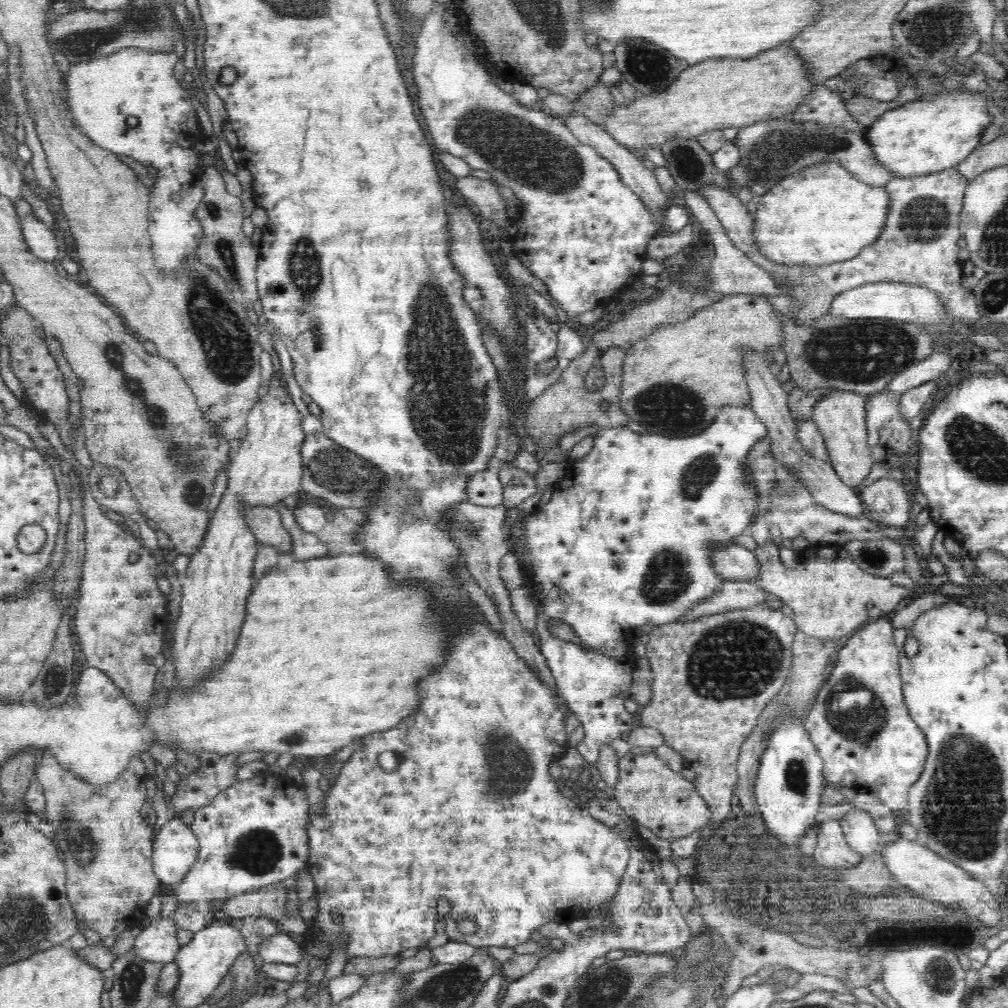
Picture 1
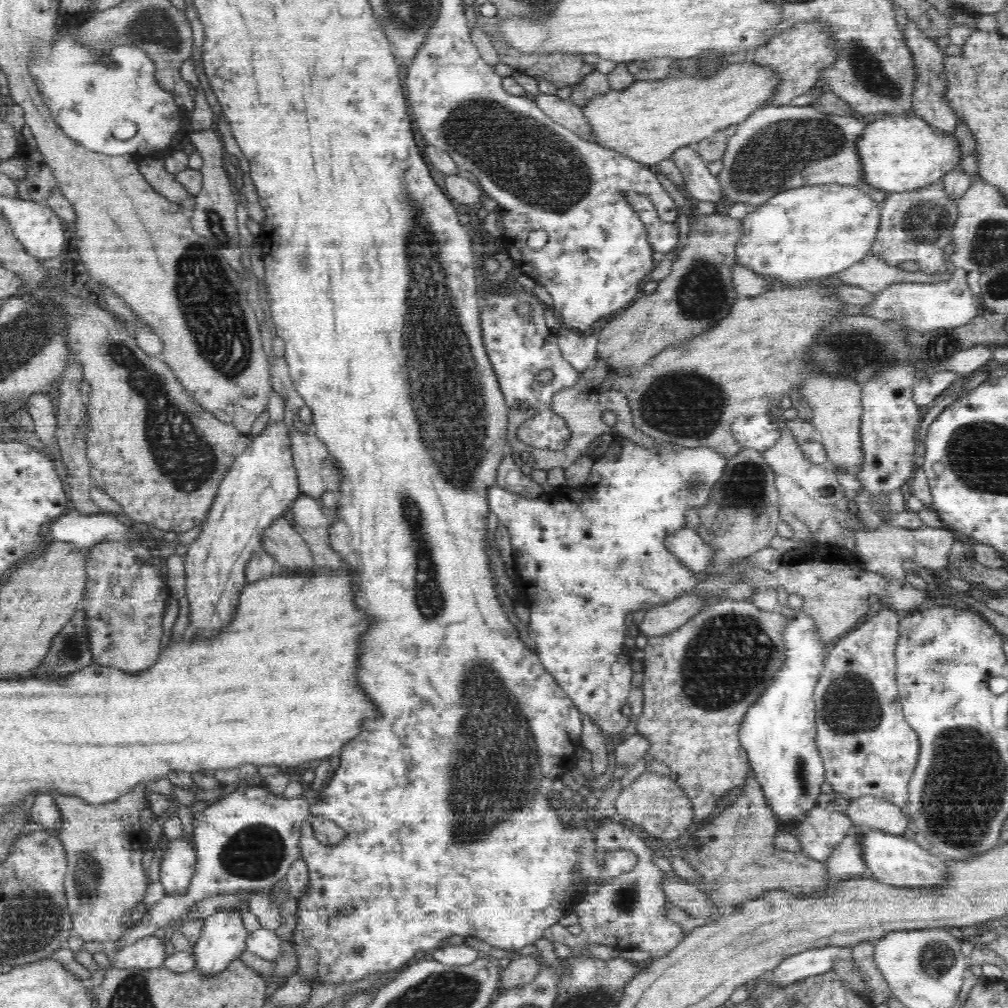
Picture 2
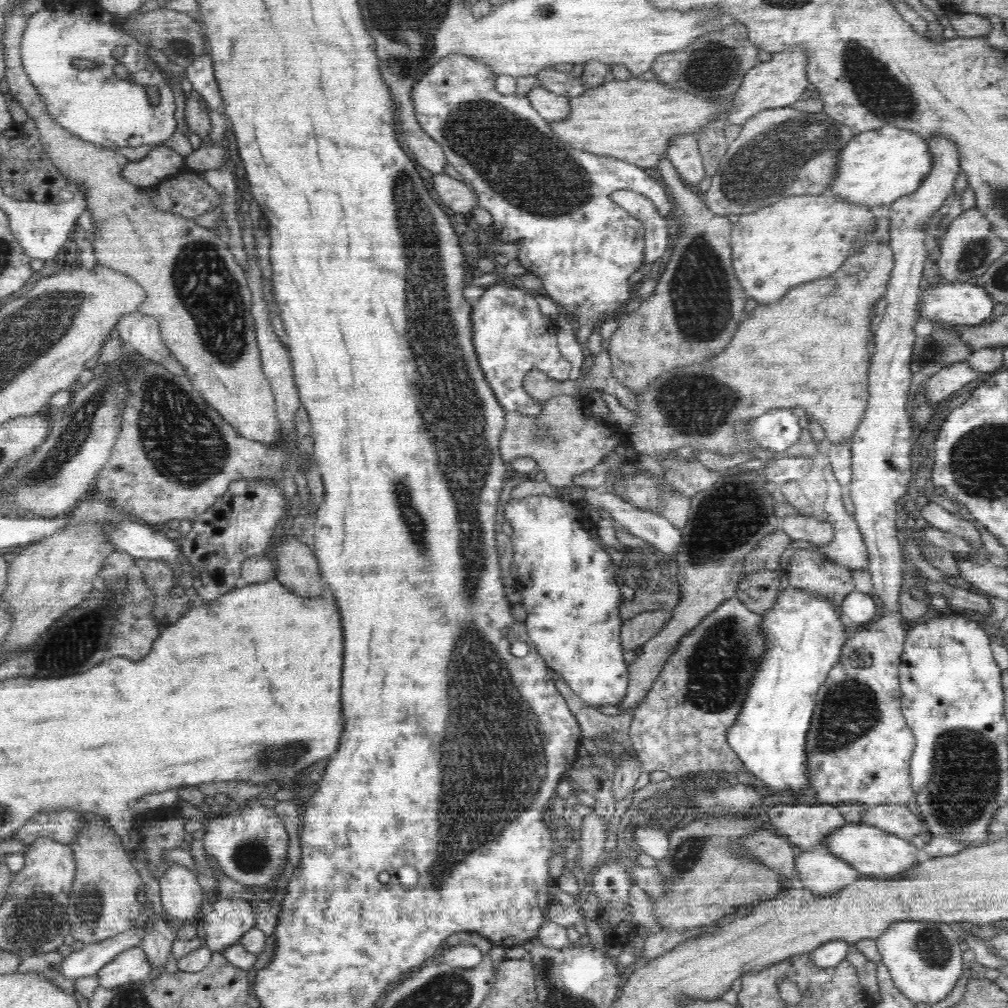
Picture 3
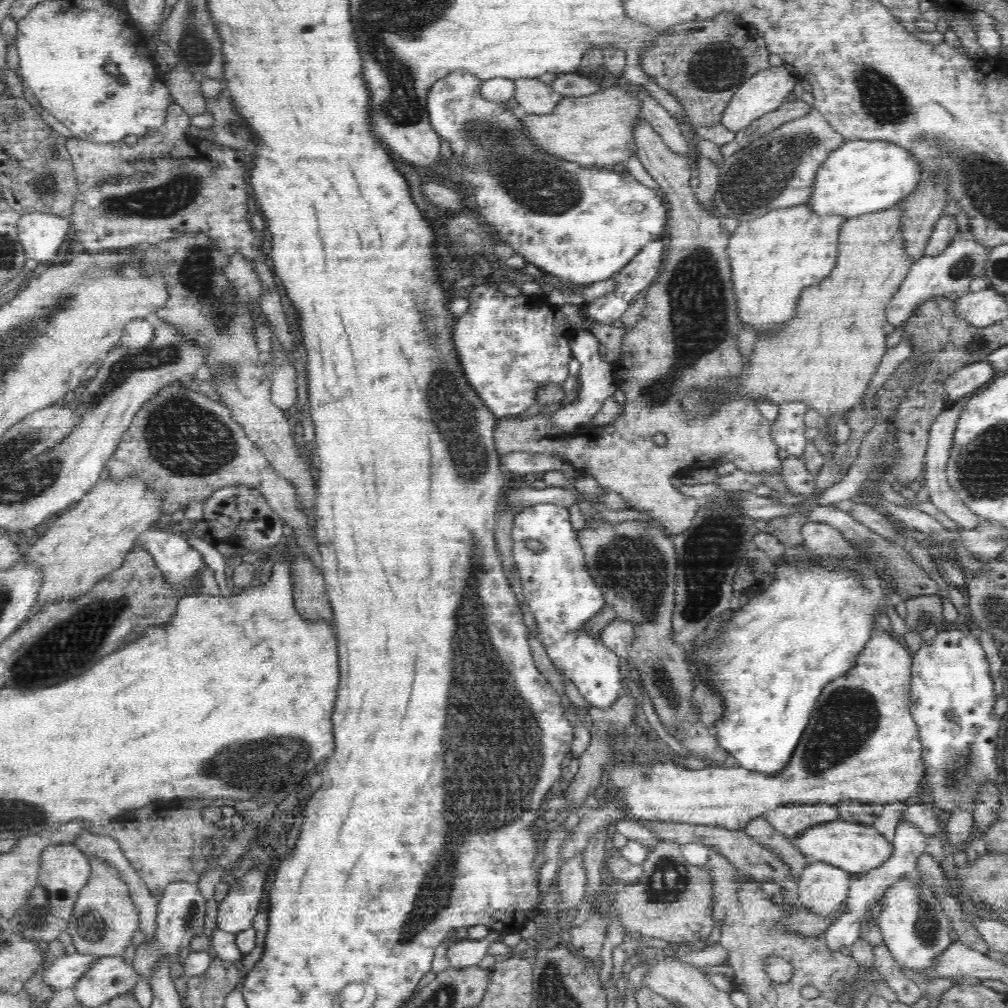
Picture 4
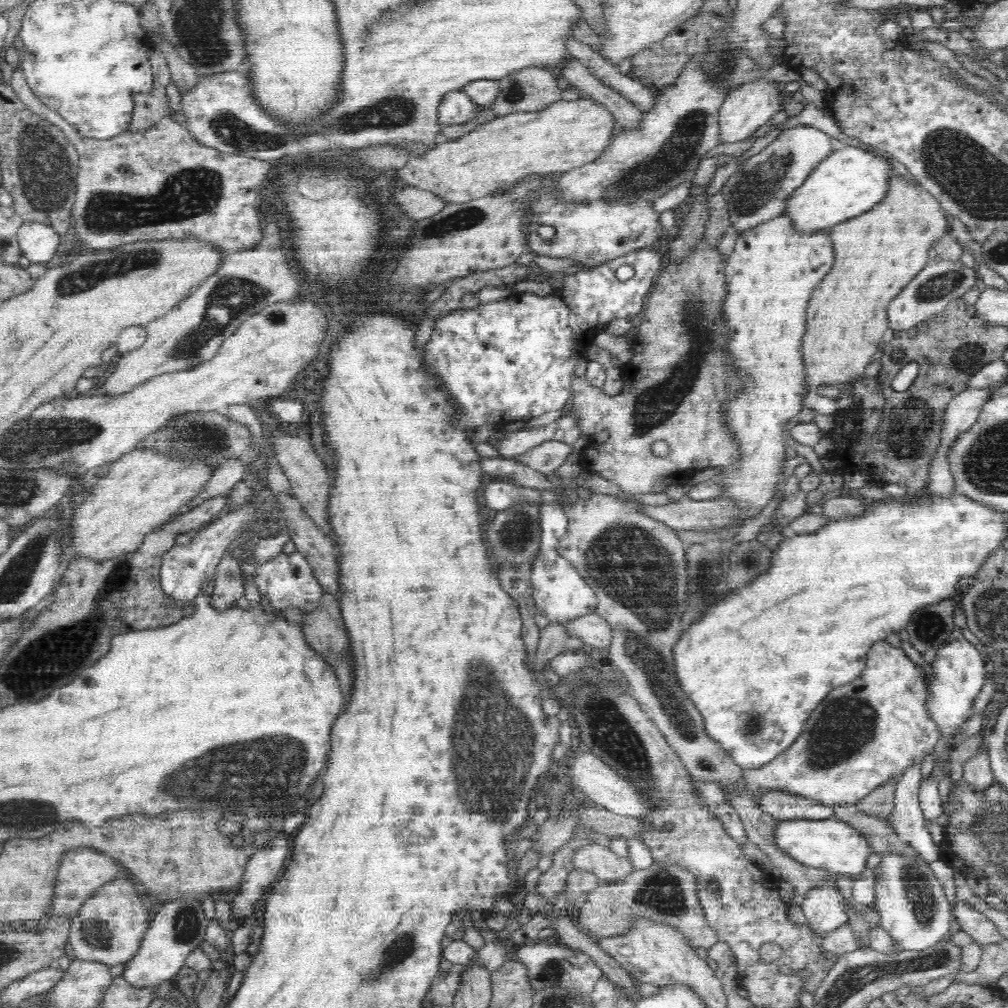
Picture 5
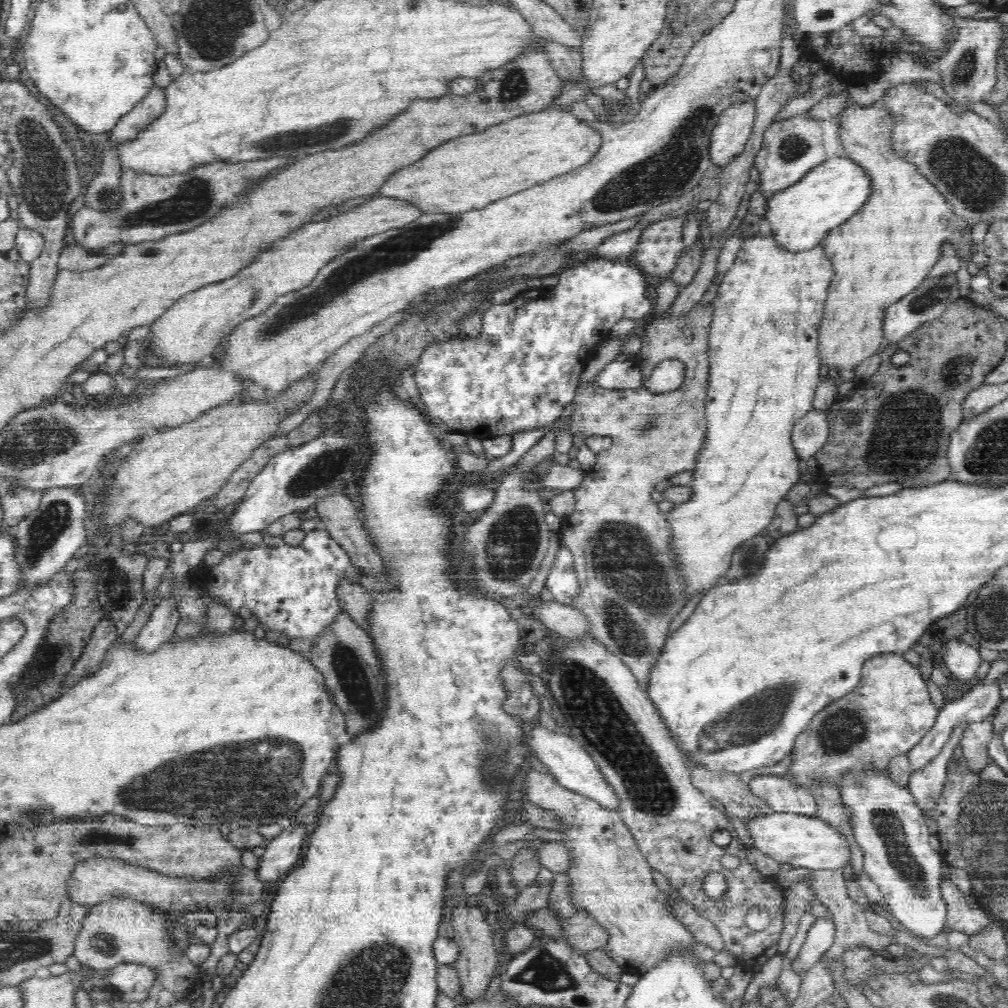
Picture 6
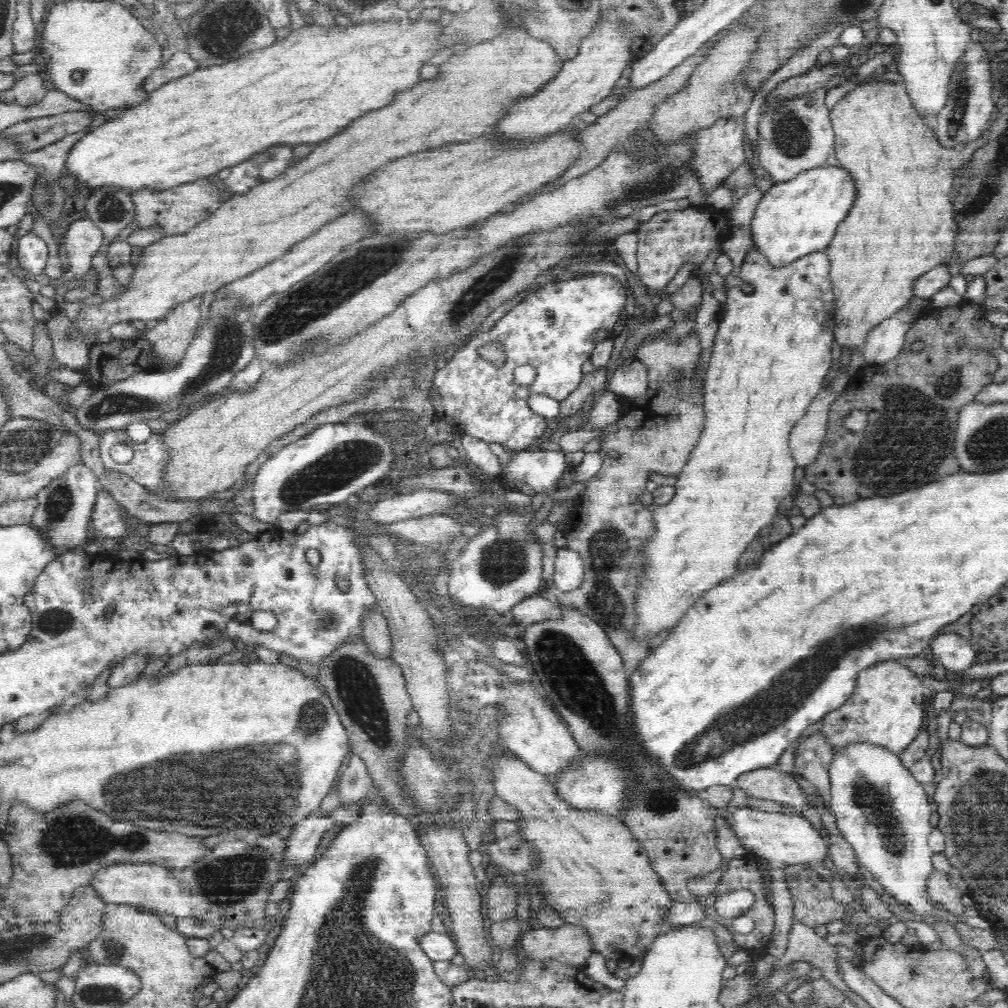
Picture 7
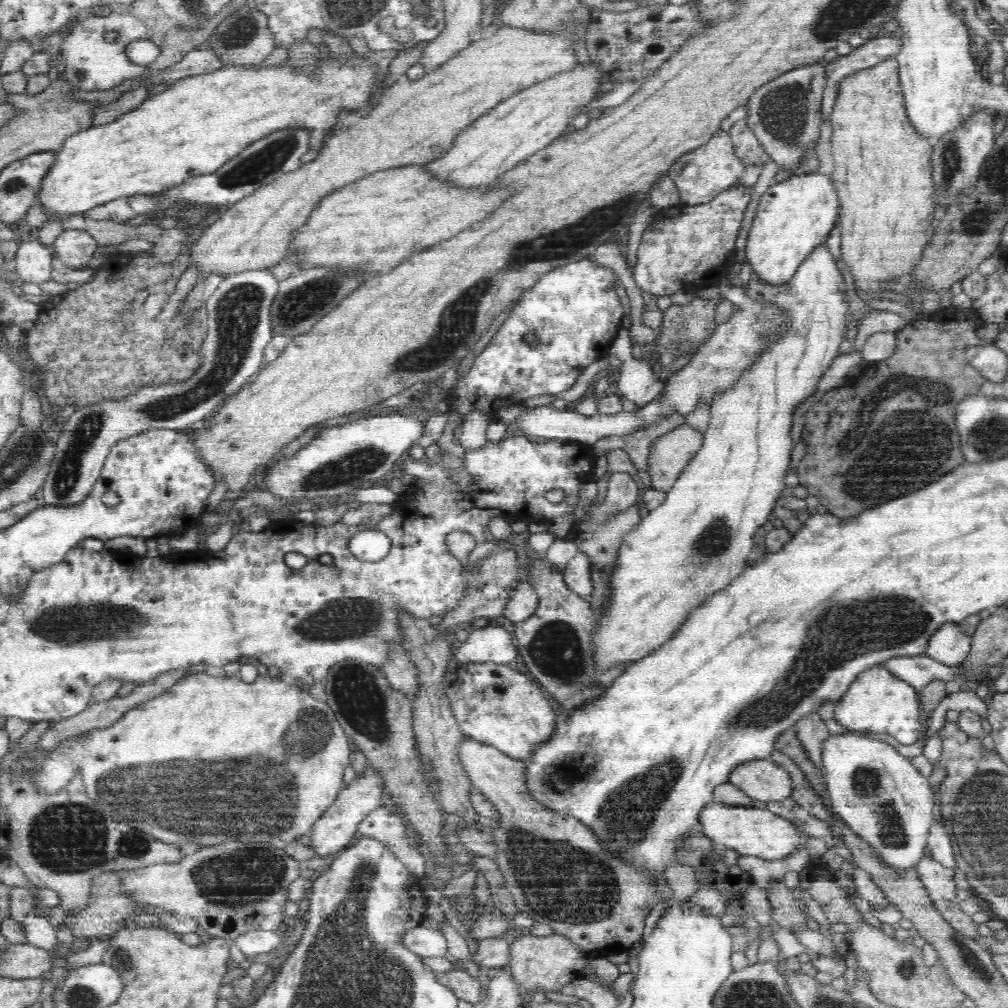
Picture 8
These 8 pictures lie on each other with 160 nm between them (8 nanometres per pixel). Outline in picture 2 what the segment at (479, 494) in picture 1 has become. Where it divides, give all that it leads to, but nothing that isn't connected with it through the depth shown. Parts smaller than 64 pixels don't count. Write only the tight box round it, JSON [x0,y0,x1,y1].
[486,415,779,739]

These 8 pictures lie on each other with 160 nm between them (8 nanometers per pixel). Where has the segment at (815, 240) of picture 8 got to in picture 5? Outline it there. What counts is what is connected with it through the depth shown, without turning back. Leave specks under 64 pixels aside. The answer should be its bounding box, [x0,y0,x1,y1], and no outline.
[785,144,896,233]

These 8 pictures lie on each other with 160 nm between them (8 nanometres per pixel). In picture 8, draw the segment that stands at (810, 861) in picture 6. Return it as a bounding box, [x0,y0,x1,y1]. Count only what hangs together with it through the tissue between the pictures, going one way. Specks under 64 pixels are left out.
[700,802,804,860]

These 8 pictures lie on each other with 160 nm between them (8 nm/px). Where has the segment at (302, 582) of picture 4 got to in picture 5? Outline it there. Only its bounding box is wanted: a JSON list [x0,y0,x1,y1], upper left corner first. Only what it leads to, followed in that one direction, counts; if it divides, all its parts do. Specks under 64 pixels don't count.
[301,592,354,698]

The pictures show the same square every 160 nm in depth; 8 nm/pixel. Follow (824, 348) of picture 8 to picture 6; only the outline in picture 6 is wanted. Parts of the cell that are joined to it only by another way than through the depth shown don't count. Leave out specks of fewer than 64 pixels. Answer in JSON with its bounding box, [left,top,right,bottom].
[665,229,833,600]

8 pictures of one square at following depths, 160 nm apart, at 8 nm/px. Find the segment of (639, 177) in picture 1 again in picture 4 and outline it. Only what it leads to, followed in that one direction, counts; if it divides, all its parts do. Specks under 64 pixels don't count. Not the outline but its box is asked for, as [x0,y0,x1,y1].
[513,77,563,115]

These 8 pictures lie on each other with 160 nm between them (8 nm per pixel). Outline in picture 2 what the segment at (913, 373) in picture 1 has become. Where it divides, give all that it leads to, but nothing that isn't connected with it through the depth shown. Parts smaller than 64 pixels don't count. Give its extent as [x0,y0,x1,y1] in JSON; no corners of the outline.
[916,346,993,380]

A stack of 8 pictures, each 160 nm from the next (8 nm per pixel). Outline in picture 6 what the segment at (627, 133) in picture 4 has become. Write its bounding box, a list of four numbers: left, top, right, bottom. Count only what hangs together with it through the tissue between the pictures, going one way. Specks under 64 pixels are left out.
[379,106,602,214]

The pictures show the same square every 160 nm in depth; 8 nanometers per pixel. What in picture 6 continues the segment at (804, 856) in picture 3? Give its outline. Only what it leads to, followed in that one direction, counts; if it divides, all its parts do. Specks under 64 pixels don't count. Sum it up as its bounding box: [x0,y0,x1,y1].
[791,918,835,976]

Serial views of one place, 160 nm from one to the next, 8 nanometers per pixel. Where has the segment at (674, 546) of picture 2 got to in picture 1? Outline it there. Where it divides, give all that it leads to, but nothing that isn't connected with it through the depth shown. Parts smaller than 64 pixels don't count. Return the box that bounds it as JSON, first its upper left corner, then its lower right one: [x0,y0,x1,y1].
[710,545,759,581]

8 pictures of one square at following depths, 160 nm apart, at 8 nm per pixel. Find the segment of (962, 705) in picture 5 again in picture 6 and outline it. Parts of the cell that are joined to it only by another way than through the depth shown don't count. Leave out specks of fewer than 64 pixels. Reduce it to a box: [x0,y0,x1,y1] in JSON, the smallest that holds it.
[939,639,983,682]

